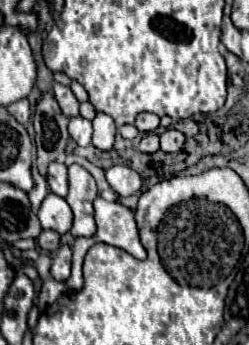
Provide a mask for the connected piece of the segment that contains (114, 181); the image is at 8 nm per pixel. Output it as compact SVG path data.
M111 166L107 170L107 182L119 196L131 196L141 190L141 176L127 166Z

